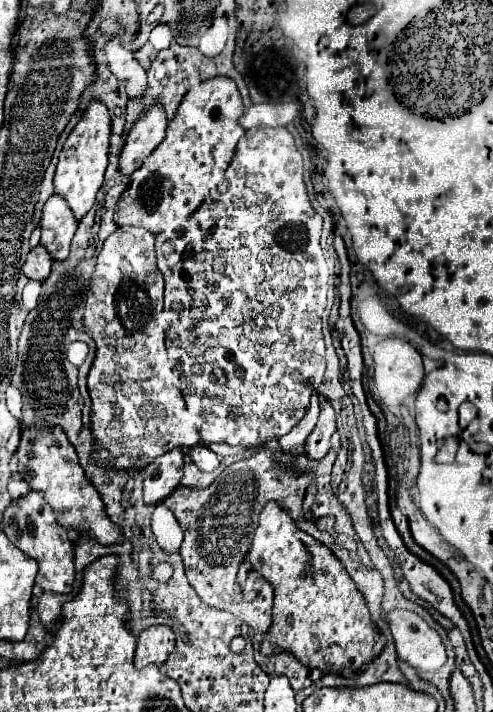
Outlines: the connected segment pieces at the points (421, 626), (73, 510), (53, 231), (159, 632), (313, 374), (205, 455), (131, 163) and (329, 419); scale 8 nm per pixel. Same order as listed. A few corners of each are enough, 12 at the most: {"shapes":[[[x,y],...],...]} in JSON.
{"shapes":[[[419,614],[387,620],[399,658],[417,672],[447,662],[441,636]],[[61,428],[21,432],[17,460],[61,526],[121,540]],[[63,196],[43,206],[41,244],[65,260],[77,220]],[[169,626],[139,634],[135,666],[163,664],[175,648]],[[287,128],[157,234],[205,444],[277,442],[323,380]],[[203,444],[189,456],[201,470],[215,470],[221,458]],[[147,104],[121,152],[121,172],[133,174],[165,138],[167,116]],[[321,402],[315,430],[307,438],[313,460],[329,452],[335,432],[335,410]]]}

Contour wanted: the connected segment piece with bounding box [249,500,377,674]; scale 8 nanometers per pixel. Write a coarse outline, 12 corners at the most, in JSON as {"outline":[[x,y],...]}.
{"outline":[[275,500],[249,562],[275,590],[265,654],[325,674],[371,662],[377,628],[325,544]]}

